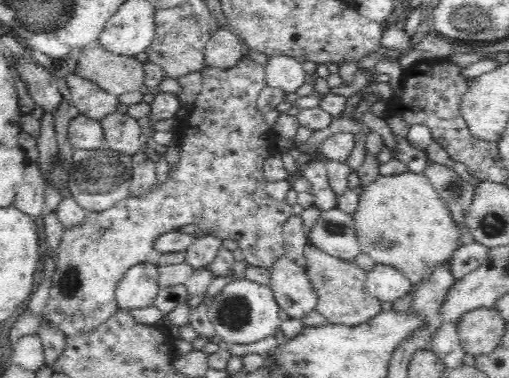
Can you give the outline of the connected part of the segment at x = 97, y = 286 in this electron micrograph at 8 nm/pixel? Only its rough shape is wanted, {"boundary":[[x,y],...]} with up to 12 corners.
{"boundary":[[266,66],[203,67],[179,162],[63,231],[42,318],[87,335],[123,275],[197,224],[285,254],[263,175]]}

